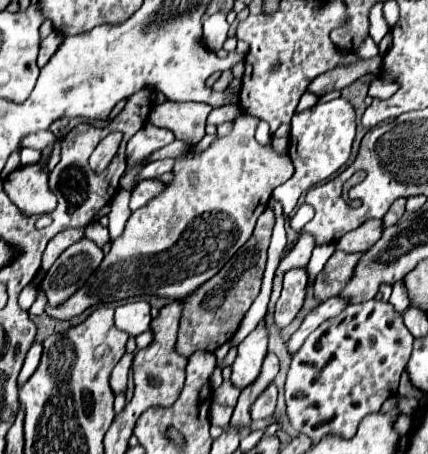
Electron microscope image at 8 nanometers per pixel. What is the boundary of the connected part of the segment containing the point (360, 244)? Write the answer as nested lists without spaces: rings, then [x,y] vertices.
[[[369,219],[360,225],[358,229],[350,231],[348,235],[344,235],[342,239],[338,239],[334,245],[336,249],[342,251],[354,251],[354,253],[364,253],[366,247],[374,245],[382,234],[382,221],[379,219]]]

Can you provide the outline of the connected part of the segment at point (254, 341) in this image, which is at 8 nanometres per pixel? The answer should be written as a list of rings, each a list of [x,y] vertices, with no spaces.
[[[262,319],[258,327],[238,345],[238,357],[232,365],[232,383],[238,389],[244,389],[260,375],[260,367],[266,353],[268,353],[268,329]]]

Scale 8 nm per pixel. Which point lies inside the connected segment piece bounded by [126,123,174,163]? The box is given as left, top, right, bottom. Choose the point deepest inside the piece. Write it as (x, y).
(149, 138)

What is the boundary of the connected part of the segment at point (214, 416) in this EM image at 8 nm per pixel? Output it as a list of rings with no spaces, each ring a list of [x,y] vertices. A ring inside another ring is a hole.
[[[212,403],[212,407],[210,407],[210,423],[226,427],[230,423],[230,411],[232,411],[232,407]]]

